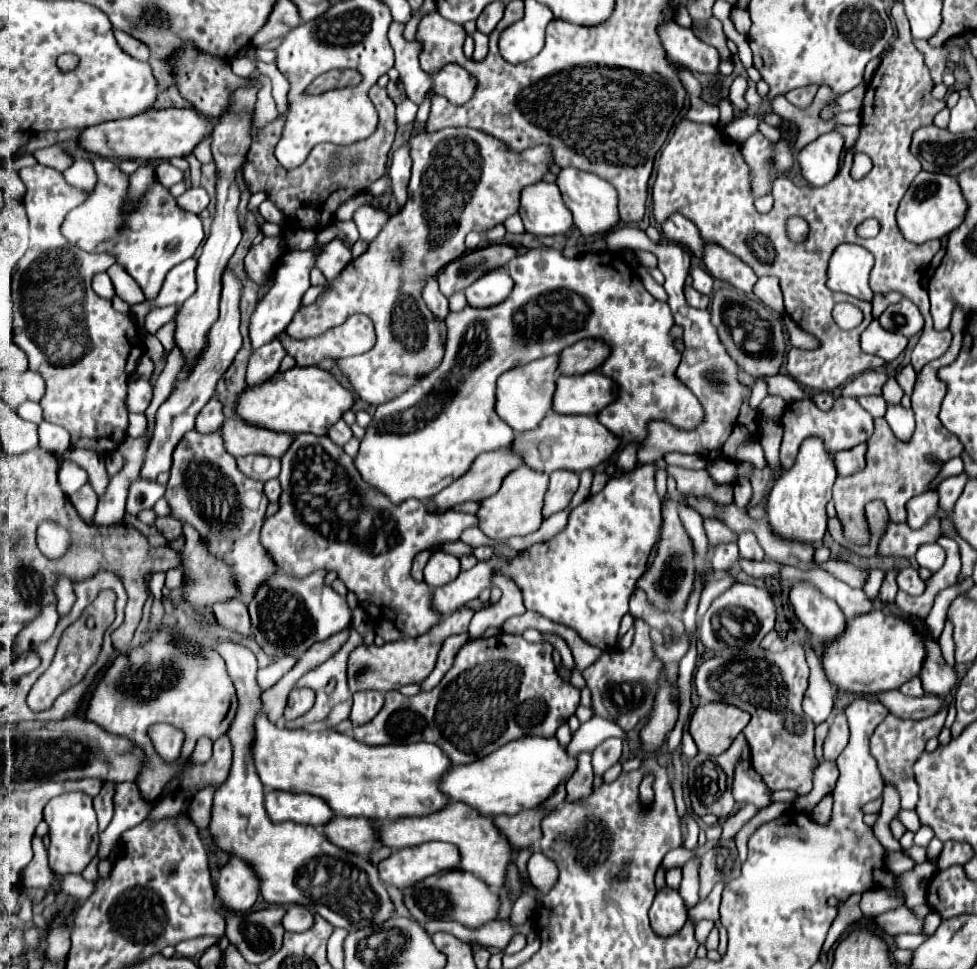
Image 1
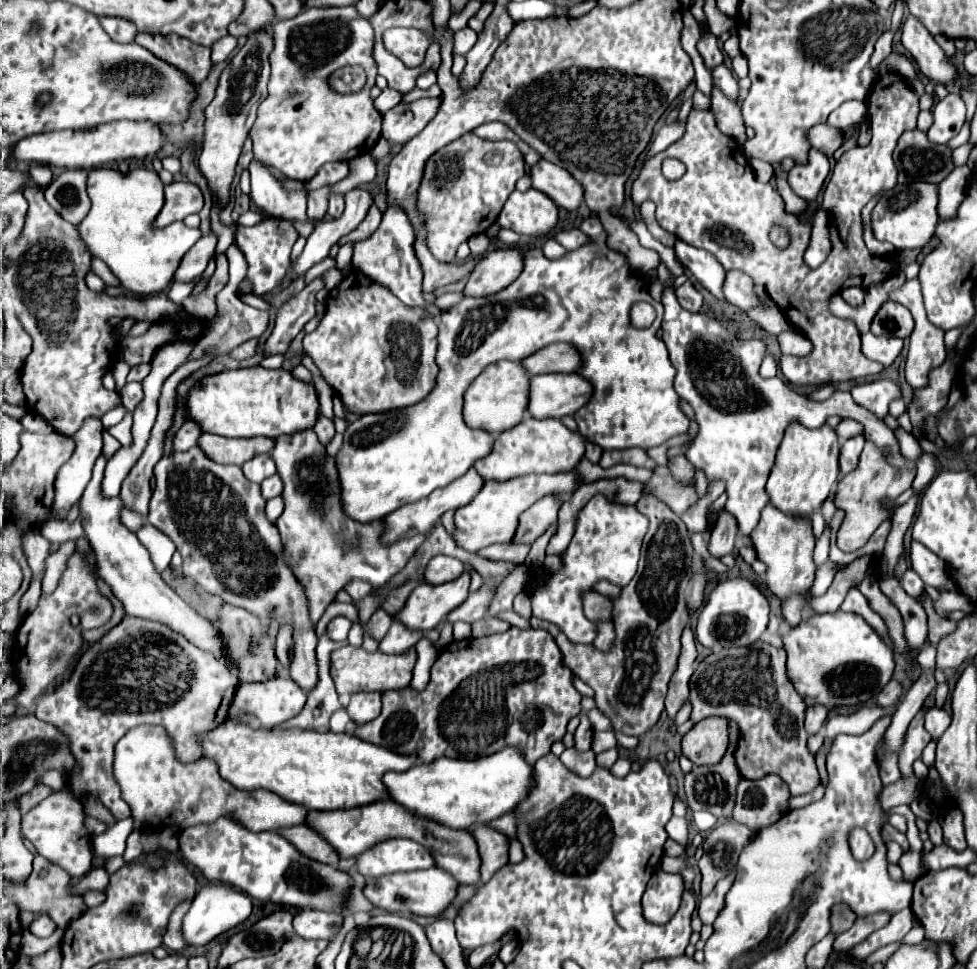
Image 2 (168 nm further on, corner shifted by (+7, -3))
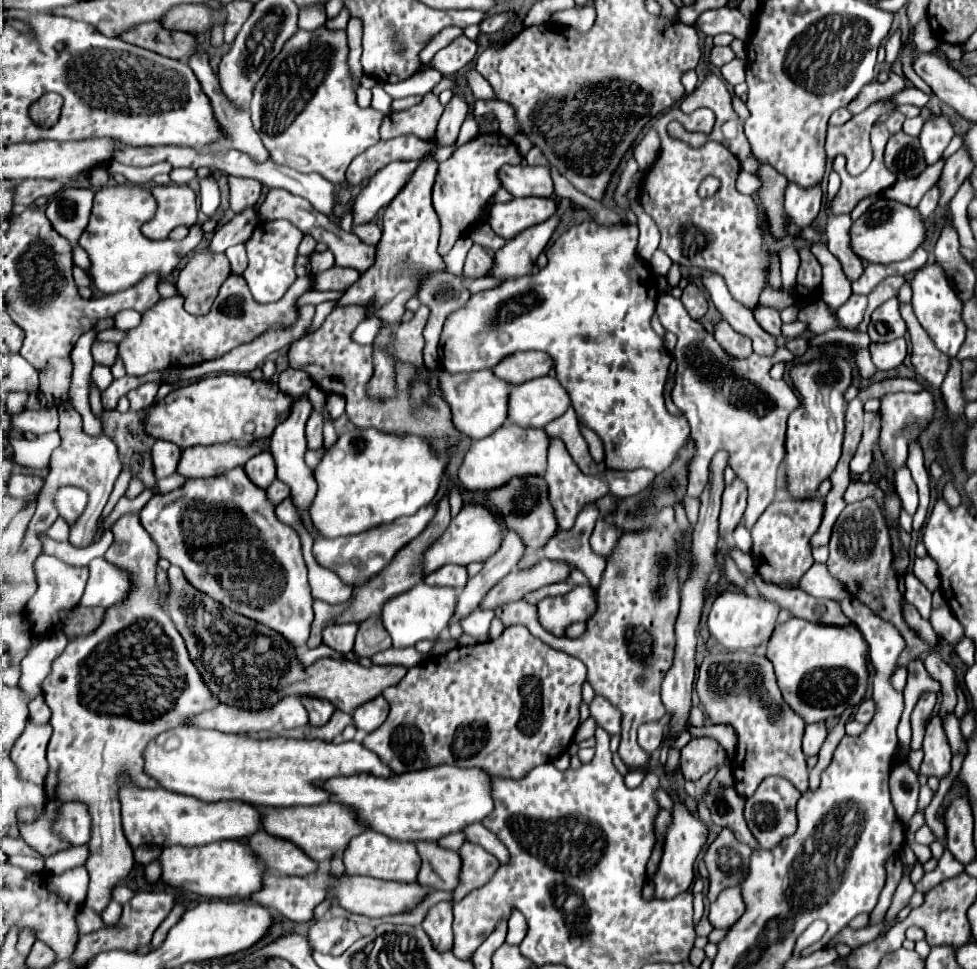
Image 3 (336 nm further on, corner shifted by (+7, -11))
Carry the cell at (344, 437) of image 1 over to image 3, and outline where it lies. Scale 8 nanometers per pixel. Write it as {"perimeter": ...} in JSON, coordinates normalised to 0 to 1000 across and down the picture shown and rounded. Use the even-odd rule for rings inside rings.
{"perimeter":[[[319,423],[317,431],[313,436],[313,454],[315,454],[317,464],[330,462],[330,438],[332,438],[330,427],[325,423]]]}

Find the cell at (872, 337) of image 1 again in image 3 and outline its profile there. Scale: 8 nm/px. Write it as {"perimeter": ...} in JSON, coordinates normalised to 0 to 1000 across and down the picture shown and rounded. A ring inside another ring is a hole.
{"perimeter":[[[919,349],[919,351],[907,353],[907,355],[893,355],[890,367],[893,367],[897,382],[913,382],[913,380],[921,378],[927,369],[927,351]]]}

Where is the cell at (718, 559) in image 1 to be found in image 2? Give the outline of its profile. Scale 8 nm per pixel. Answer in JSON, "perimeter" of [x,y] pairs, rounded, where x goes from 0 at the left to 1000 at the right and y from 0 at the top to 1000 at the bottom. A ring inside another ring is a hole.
{"perimeter":[[[739,526],[739,530],[735,533],[735,539],[729,547],[727,559],[725,559],[725,570],[733,576],[739,576],[743,572],[747,572],[753,563],[753,551],[755,551],[755,543],[753,537]]]}

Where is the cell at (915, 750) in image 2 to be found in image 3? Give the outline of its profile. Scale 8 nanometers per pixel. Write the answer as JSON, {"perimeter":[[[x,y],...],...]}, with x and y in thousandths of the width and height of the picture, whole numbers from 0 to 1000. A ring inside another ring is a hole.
{"perimeter":[[[948,714],[944,720],[940,720],[931,745],[933,745],[933,774],[944,772],[944,762],[946,762],[946,741],[956,735],[958,727],[958,714]]]}

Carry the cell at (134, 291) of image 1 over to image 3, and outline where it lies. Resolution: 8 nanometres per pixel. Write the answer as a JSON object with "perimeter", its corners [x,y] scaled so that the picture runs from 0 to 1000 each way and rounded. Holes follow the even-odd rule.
{"perimeter":[[[68,194],[61,200],[57,200],[47,213],[47,225],[53,229],[55,237],[59,237],[59,241],[63,241],[68,248],[74,250],[76,272],[82,275],[84,279],[92,277],[92,268],[90,268],[90,262],[80,252],[80,246],[84,244],[84,239],[90,233],[94,204],[96,204],[94,196]]]}

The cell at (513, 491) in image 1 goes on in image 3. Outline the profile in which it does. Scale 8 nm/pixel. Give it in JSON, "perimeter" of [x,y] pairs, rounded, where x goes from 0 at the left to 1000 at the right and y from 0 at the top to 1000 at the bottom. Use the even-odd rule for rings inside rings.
{"perimeter":[[[491,518],[477,520],[469,533],[463,535],[461,545],[452,549],[452,553],[446,555],[442,563],[436,566],[436,572],[432,576],[432,594],[436,596],[444,588],[456,584],[456,582],[481,582],[481,580],[495,580],[499,574],[504,574],[516,555],[516,541],[510,537],[510,530],[502,528]]]}

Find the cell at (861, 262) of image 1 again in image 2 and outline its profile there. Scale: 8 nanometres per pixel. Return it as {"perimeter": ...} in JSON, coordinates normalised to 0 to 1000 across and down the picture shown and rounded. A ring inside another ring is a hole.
{"perimeter":[[[866,297],[860,301],[860,305],[870,314],[870,316],[880,316],[884,312],[884,301],[880,297]]]}

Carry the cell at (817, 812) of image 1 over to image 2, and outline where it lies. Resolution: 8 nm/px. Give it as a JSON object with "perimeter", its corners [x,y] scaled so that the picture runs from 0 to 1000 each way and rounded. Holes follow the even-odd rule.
{"perimeter":[[[839,774],[837,778],[835,779],[835,789],[837,793],[837,797],[839,799],[840,807],[842,809],[842,812],[845,813],[847,809],[847,798],[844,792],[845,788],[845,780],[847,778],[849,774]]]}

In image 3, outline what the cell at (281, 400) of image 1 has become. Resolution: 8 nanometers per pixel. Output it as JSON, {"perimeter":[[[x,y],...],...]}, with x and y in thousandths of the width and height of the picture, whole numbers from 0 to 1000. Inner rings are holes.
{"perimeter":[[[225,386],[205,390],[162,413],[160,419],[151,421],[145,440],[151,450],[178,456],[186,464],[201,458],[258,458],[264,452],[274,452],[295,431],[297,419],[299,409],[291,407],[280,394],[258,392],[248,386]]]}

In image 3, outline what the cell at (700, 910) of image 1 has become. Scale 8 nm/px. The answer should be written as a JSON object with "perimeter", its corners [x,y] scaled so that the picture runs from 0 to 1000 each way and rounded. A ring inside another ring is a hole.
{"perimeter":[[[751,914],[747,918],[739,918],[735,929],[727,933],[727,943],[725,949],[729,951],[731,958],[747,958],[759,943],[762,943],[762,931],[759,931],[759,921],[757,914]]]}

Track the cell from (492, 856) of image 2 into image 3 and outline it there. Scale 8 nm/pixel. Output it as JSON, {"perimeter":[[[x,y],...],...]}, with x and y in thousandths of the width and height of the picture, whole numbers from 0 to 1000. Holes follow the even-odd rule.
{"perimeter":[[[473,871],[469,877],[471,885],[473,885],[473,898],[471,898],[471,906],[469,906],[469,914],[463,921],[463,931],[473,929],[481,918],[495,914],[495,910],[499,910],[506,902],[506,898],[512,894],[512,890],[497,879],[493,873],[487,871]]]}

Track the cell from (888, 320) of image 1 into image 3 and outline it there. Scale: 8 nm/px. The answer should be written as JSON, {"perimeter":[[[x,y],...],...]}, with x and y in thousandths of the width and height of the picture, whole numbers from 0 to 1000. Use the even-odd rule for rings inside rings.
{"perimeter":[[[917,308],[905,312],[893,322],[888,334],[888,347],[893,349],[893,353],[911,353],[923,349],[925,345],[927,345],[927,332],[921,326],[921,316]]]}

